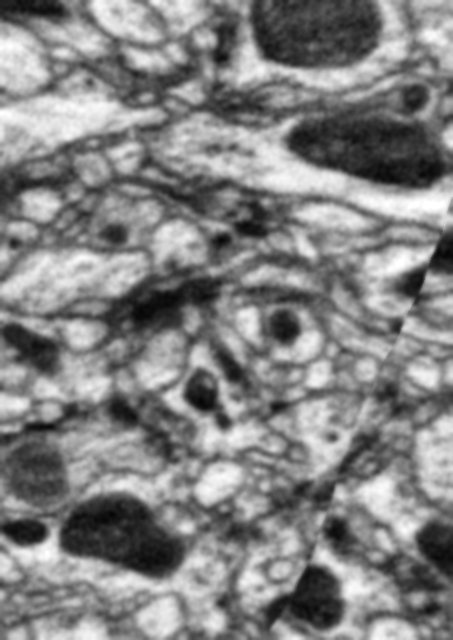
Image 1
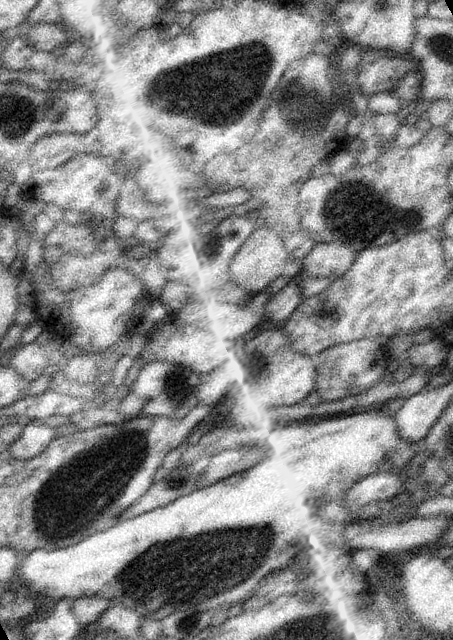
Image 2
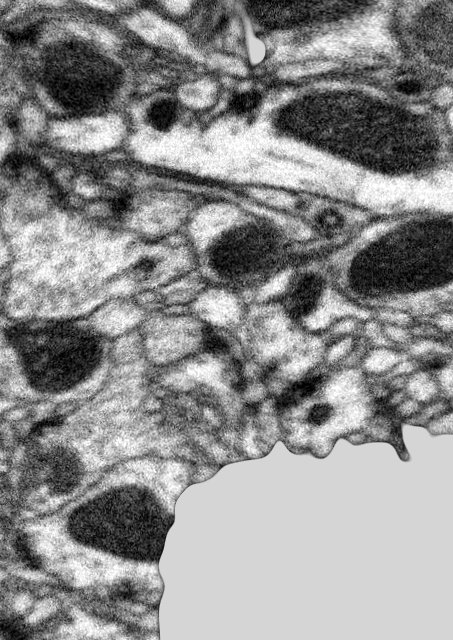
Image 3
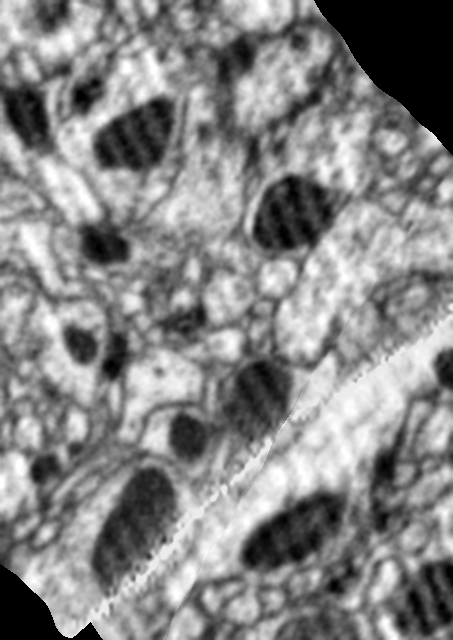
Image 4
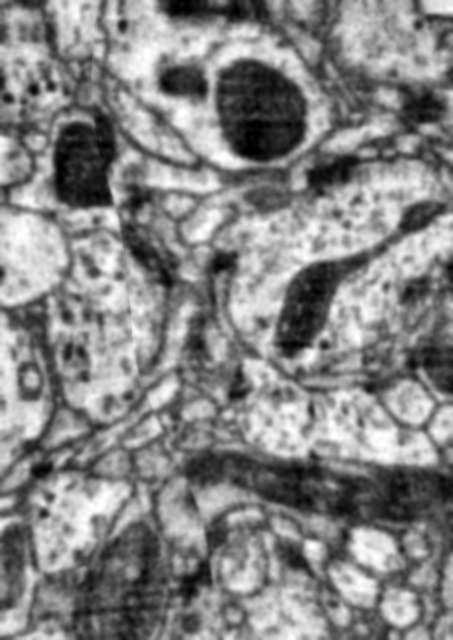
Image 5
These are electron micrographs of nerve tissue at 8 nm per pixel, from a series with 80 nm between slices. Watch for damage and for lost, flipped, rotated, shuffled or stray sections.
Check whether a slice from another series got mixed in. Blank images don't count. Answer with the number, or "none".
5

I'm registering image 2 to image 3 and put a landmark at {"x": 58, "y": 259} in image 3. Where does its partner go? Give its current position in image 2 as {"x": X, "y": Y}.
{"x": 409, "y": 293}

